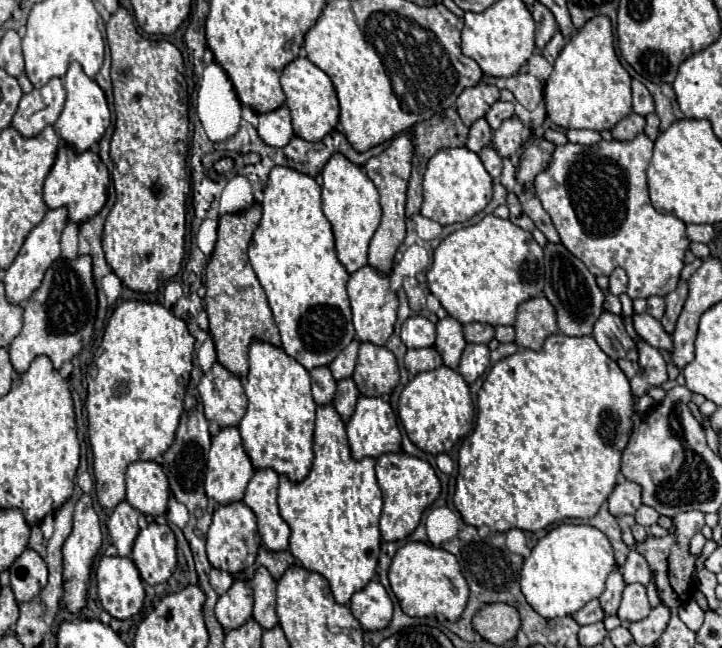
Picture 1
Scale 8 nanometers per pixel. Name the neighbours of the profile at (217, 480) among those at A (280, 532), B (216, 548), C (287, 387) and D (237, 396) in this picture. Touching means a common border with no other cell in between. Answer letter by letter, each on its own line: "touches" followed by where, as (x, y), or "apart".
A: touches (247, 485)
B: touches (228, 503)
C: touches (244, 449)
D: touches (226, 427)

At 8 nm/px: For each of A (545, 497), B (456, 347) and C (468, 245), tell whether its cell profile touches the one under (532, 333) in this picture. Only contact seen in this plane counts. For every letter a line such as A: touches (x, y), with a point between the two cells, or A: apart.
A: touches (542, 344)
B: apart
C: touches (521, 303)

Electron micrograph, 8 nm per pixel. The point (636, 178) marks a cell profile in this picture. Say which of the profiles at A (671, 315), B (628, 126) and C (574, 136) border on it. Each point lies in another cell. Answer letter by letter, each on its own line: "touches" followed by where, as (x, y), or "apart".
A: touches (673, 289)
B: touches (629, 139)
C: touches (584, 145)

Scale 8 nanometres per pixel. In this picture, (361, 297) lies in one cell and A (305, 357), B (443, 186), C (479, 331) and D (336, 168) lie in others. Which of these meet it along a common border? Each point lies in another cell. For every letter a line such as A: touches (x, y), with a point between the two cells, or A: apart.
A: touches (350, 307)
B: apart
C: apart
D: touches (358, 269)

